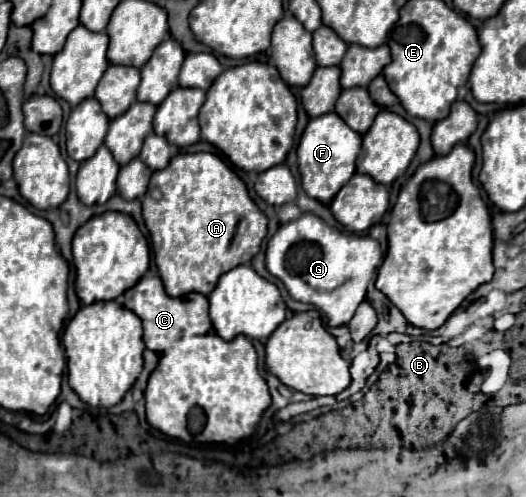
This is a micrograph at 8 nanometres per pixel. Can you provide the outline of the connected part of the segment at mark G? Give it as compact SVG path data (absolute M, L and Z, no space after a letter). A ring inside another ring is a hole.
M303 213L299 219L281 225L269 239L265 261L269 273L283 281L295 301L315 305L327 317L329 327L341 327L353 319L355 309L365 299L367 285L383 255L379 243L369 235L345 233L329 227L313 213Z

